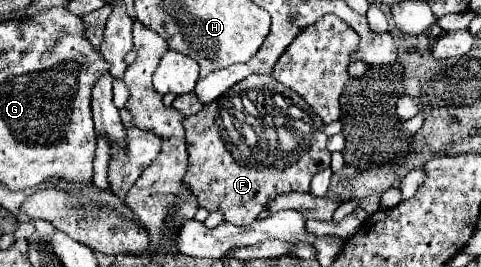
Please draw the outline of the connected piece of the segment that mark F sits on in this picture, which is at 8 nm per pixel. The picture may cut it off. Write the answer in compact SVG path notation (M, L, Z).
M251 74L245 80L231 86L219 100L203 106L201 112L185 116L183 120L189 166L183 178L183 186L191 190L201 208L209 212L221 210L225 220L235 226L249 226L265 204L287 192L309 192L311 178L329 168L331 154L325 148L327 136L323 134L323 122L307 108L305 100L291 92L291 88L271 80L271 76Z

